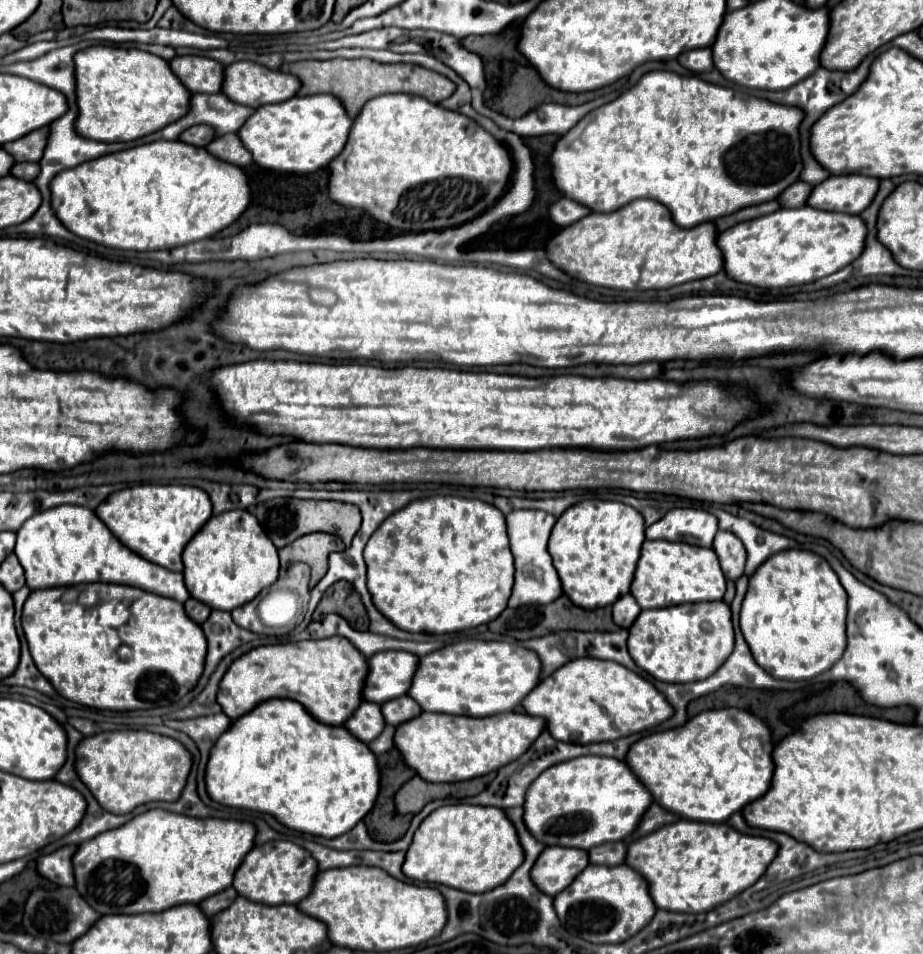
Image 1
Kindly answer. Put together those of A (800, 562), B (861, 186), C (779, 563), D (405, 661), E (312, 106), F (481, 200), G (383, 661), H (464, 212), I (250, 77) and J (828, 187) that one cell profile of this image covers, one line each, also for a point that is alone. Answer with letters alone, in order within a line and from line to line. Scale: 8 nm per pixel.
A C
B J
D G
E
F H
I

